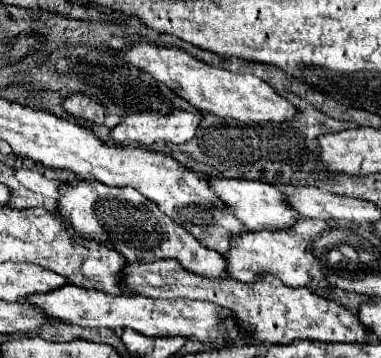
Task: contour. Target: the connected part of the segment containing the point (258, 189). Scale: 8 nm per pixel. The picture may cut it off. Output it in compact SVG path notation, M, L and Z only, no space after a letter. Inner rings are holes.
M208 177L206 179L210 189L218 195L218 199L234 211L234 215L244 223L246 231L264 231L276 227L288 227L294 223L298 215L284 203L284 197L276 185L262 183L262 181L246 181L246 179L222 179L222 177Z

